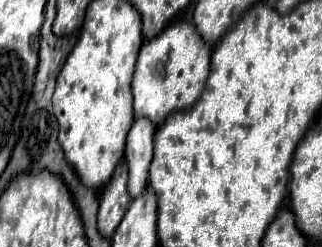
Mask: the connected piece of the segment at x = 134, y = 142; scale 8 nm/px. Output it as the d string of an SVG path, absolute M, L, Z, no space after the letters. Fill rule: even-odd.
M142 117L134 121L128 133L126 163L130 169L130 179L128 179L130 199L138 197L148 187L148 167L152 161L154 133L156 133L156 127L150 125L150 121L142 121Z

